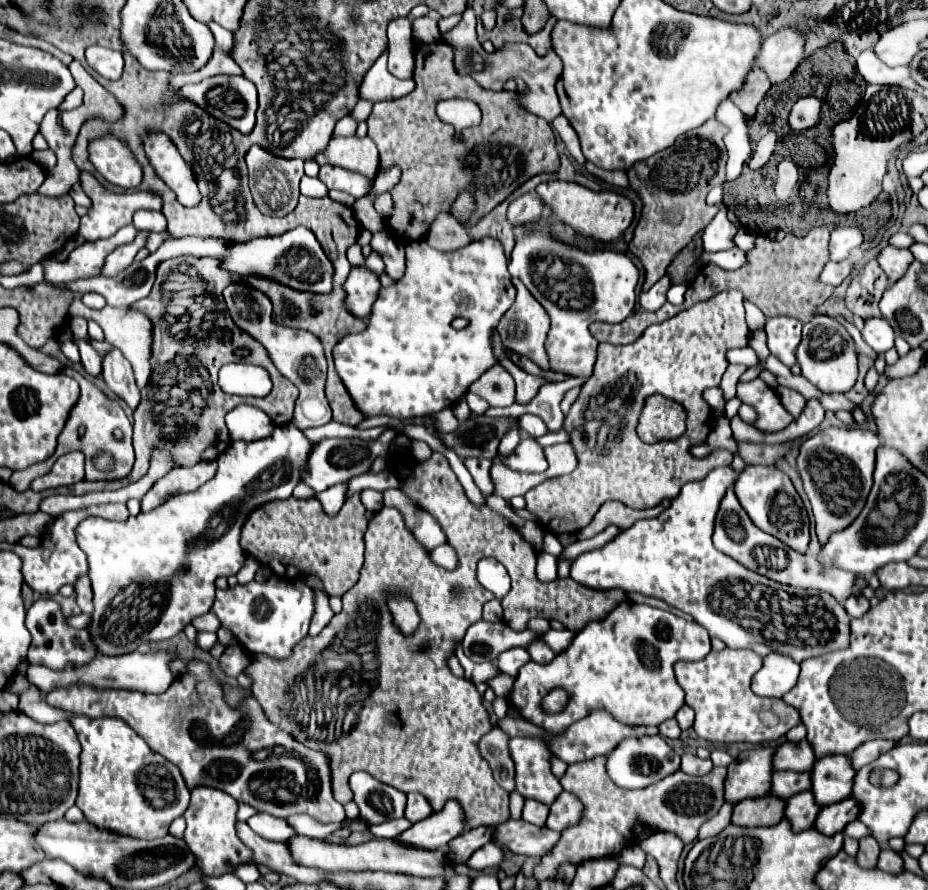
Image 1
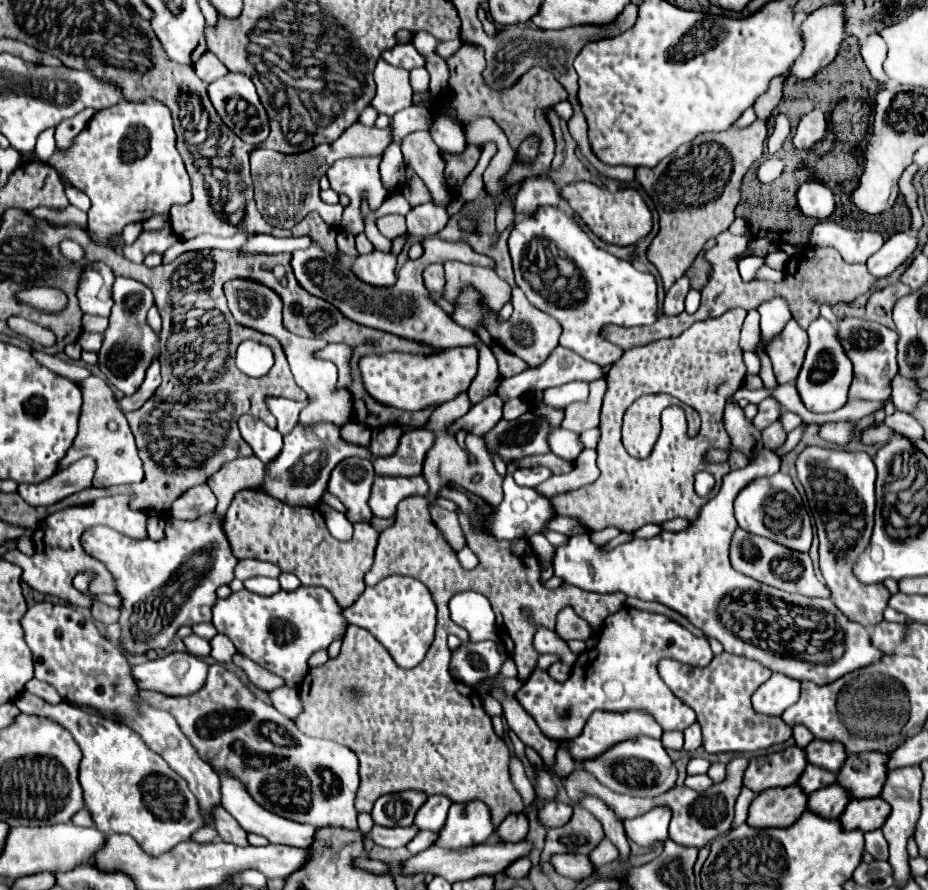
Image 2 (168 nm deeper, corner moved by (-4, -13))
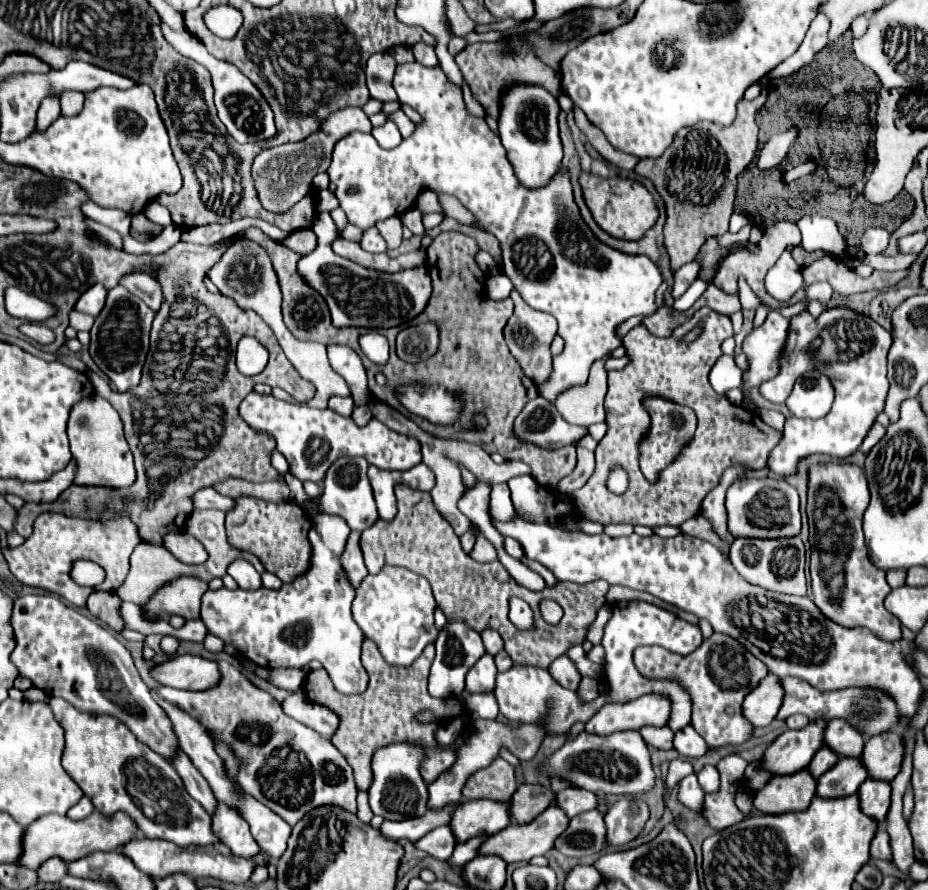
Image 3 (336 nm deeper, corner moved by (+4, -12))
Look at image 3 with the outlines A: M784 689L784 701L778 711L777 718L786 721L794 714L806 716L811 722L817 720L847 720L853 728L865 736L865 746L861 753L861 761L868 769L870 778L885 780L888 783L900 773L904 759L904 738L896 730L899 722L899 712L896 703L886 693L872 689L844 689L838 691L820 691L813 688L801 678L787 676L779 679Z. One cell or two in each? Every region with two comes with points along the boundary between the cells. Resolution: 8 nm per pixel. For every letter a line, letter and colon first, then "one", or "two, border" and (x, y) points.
A: two, border (895, 730), (870, 736), (866, 740)

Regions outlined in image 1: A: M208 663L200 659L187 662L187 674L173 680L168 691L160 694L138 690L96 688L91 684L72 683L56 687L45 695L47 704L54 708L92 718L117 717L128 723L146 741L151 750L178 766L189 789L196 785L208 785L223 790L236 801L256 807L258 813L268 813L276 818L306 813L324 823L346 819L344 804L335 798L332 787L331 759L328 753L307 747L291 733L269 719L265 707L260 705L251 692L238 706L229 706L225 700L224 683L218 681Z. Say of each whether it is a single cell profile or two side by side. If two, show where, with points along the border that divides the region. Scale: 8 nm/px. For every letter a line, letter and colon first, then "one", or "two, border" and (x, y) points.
A: one

